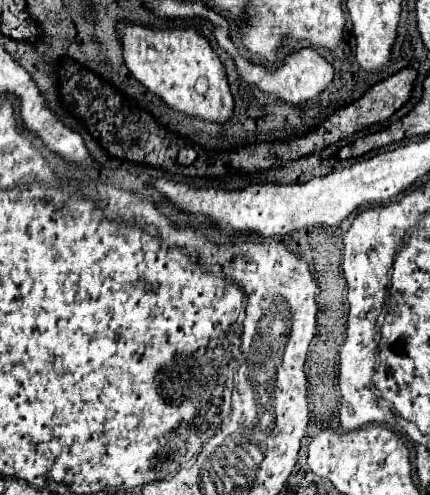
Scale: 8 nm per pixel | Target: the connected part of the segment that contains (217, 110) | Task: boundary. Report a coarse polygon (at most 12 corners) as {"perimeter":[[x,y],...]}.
{"perimeter":[[117,23],[127,69],[169,107],[233,115],[227,73],[193,29]]}

